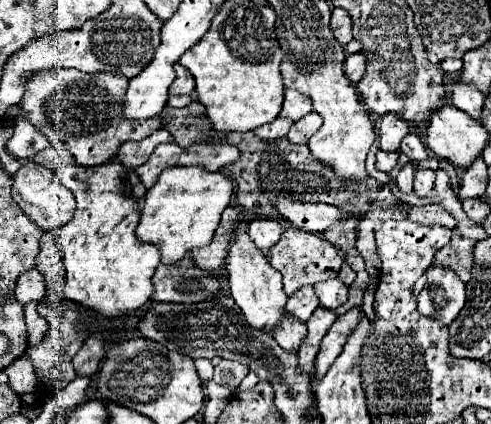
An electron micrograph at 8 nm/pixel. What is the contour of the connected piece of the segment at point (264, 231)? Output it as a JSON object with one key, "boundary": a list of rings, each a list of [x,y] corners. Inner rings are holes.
{"boundary":[[[256,219],[250,223],[248,235],[256,243],[260,251],[268,251],[272,245],[276,245],[282,237],[282,225],[276,219]]]}

